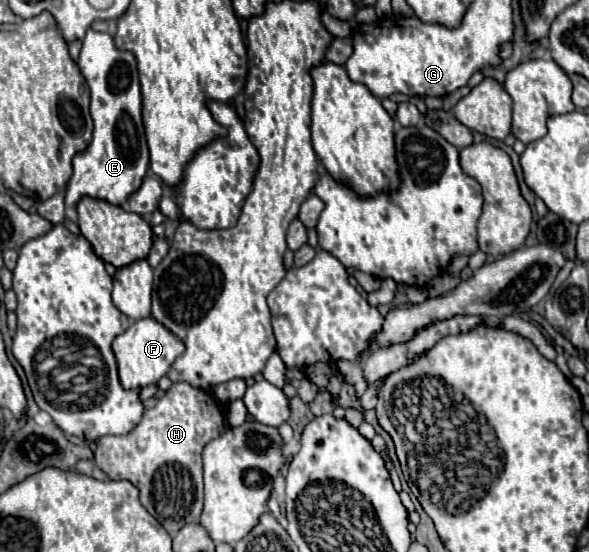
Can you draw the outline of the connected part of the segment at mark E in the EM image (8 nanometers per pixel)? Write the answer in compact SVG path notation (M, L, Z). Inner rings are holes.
M88 29L82 41L78 67L90 87L94 135L90 145L72 159L74 173L66 187L66 205L76 207L84 195L122 205L130 193L140 187L148 171L148 145L142 125L142 97L136 57L130 51L120 51L114 45L112 35Z

